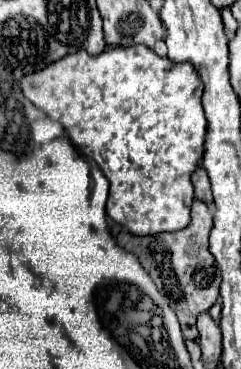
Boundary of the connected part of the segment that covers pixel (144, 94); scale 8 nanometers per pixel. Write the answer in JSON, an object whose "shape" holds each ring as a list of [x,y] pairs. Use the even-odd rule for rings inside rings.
{"shape":[[[144,44],[108,48],[98,56],[78,50],[36,74],[24,76],[20,88],[36,108],[42,108],[52,120],[64,126],[72,144],[82,154],[94,158],[102,168],[110,182],[106,214],[114,222],[136,236],[174,232],[188,226],[190,206],[194,202],[190,178],[204,156],[204,136],[208,126],[202,108],[204,84],[192,64],[176,64],[170,58],[160,58]]]}

